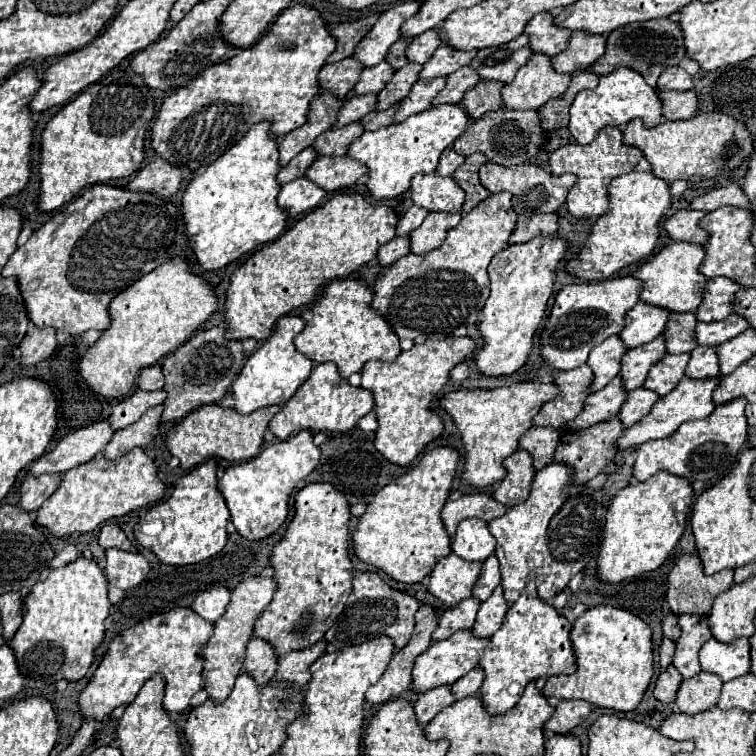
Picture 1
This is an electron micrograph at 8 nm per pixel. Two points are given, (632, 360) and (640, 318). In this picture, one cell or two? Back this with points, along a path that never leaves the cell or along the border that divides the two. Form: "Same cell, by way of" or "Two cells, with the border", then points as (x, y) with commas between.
Two cells, with the border (628, 350), (636, 349), (637, 347), (646, 345), (647, 343), (654, 341), (657, 337), (662, 336)

